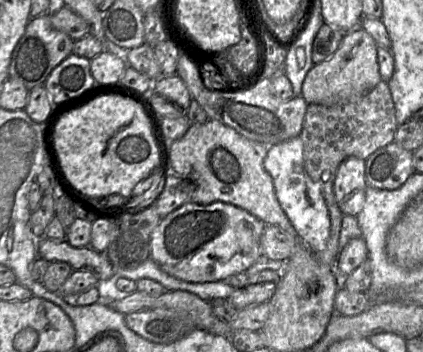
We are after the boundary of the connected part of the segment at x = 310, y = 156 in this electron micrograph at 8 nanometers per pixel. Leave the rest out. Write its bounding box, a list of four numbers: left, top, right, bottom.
[300,80,398,269]

